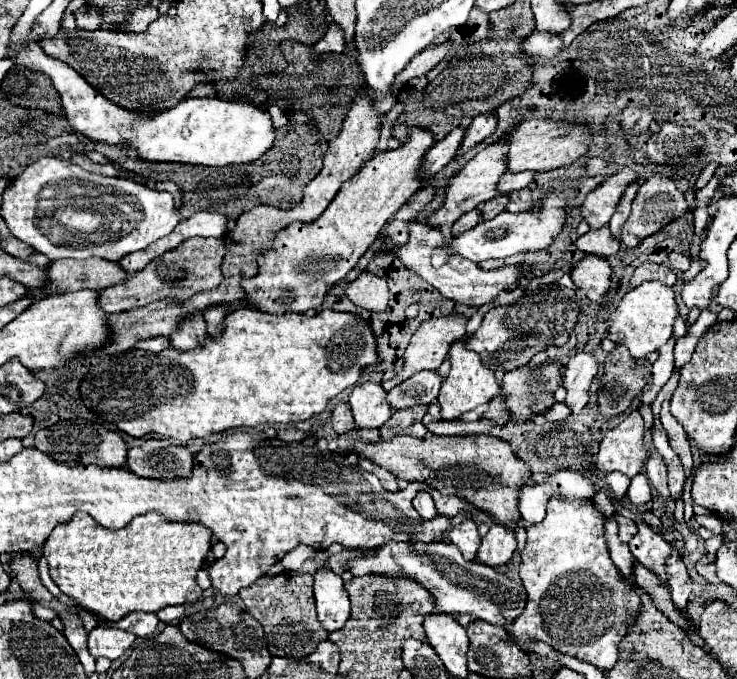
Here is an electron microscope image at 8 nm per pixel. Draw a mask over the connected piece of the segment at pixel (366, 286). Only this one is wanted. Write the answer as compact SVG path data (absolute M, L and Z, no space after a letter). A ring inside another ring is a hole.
M365 270L355 280L347 282L345 296L357 306L363 306L375 312L383 312L389 302L389 288L383 278Z

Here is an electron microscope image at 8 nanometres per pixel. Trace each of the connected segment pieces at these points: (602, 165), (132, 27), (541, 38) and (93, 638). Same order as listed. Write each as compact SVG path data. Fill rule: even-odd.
M595 156L595 158L589 158L587 162L585 162L585 172L587 172L587 176L599 176L599 174L603 174L605 172L605 168L607 168L607 162L601 158L601 156Z
M145 6L145 8L137 10L137 12L123 24L123 30L125 30L125 32L143 32L143 30L149 26L149 22L153 22L157 16L159 16L159 12L157 12L155 6Z
M535 30L533 34L529 34L523 42L521 42L521 50L523 54L529 54L529 58L553 58L559 54L561 50L561 40L557 34L545 34Z
M93 628L87 638L87 650L93 658L105 656L109 660L119 658L131 644L135 636L113 628Z

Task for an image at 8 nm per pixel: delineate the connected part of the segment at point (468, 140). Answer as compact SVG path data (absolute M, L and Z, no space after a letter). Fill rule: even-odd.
M485 112L485 114L475 116L473 122L471 122L471 126L469 126L467 132L465 132L465 138L463 138L463 142L461 142L459 154L463 154L465 150L473 148L473 146L479 144L481 140L489 138L489 136L495 132L495 128L497 128L497 114L495 114L495 112Z

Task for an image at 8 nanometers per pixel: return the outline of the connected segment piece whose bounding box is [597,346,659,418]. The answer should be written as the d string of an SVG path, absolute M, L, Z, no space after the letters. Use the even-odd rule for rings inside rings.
M615 346L607 354L605 370L603 370L603 376L599 378L599 390L597 390L597 408L603 416L613 418L631 406L635 396L639 392L643 392L643 388L647 386L647 382L651 378L651 364L657 360L657 356L659 356L659 352L653 352L647 358L637 360L629 354L629 350L625 346Z

